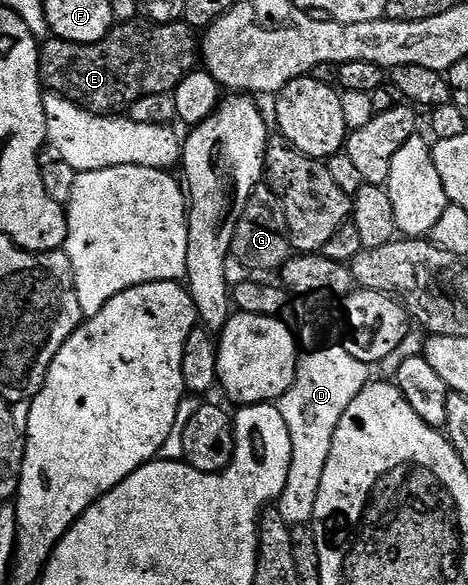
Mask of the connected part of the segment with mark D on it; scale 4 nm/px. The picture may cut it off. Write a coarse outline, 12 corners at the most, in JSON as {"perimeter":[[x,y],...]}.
{"perimeter":[[310,349],[277,402],[293,462],[277,507],[310,525],[329,446],[368,364]]}

